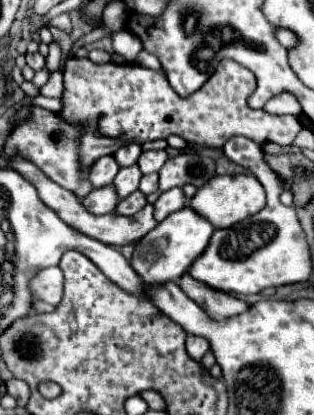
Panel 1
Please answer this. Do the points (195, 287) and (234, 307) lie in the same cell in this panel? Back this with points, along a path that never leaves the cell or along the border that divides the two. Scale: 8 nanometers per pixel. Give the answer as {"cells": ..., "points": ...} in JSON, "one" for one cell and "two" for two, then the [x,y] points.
{"cells":"one","points":[[211,302]]}

